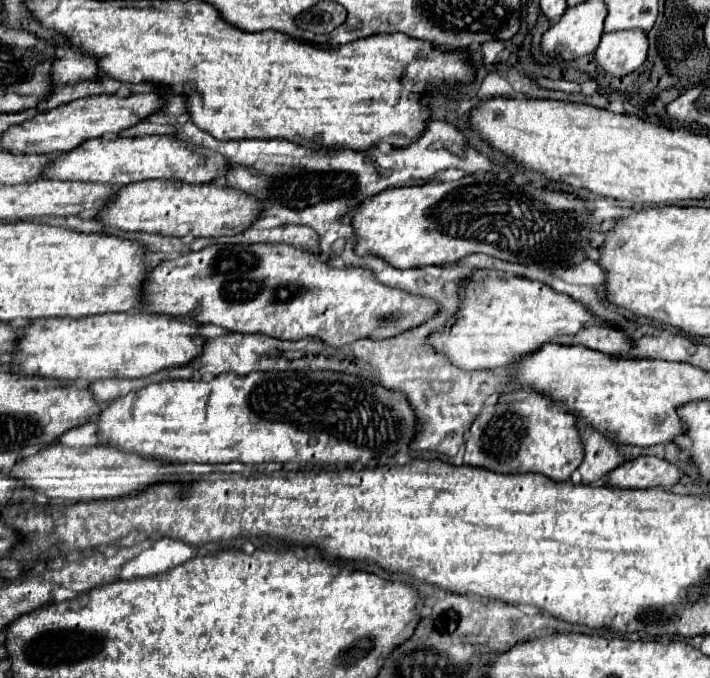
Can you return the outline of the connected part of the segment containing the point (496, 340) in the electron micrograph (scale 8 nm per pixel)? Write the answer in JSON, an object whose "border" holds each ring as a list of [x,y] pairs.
{"border":[[[490,270],[484,282],[462,286],[460,314],[442,330],[432,334],[430,344],[446,354],[450,362],[464,370],[508,368],[544,344],[582,344],[586,348],[624,356],[632,350],[630,336],[620,328],[606,324],[582,302],[552,290],[542,282]]]}

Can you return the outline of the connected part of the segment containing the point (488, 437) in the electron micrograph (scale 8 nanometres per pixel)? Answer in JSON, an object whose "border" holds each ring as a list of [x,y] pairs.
{"border":[[[530,388],[504,392],[498,396],[496,402],[486,404],[470,428],[470,436],[466,440],[466,454],[464,454],[464,464],[468,466],[486,468],[500,474],[536,472],[552,478],[554,482],[568,480],[572,472],[582,464],[582,460],[584,460],[584,444],[576,428],[574,414],[570,414],[566,406],[560,406],[550,396]]]}

